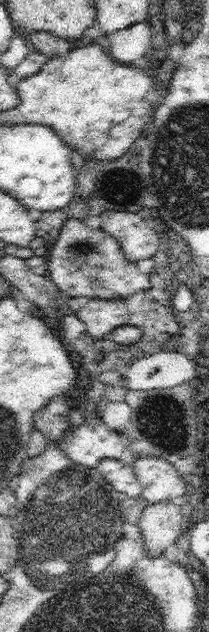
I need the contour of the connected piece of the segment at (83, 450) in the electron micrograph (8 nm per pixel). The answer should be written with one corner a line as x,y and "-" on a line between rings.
97,417
87,418
72,429
63,450
72,461
87,468
95,468
102,459
119,460
129,447
124,431
108,430

